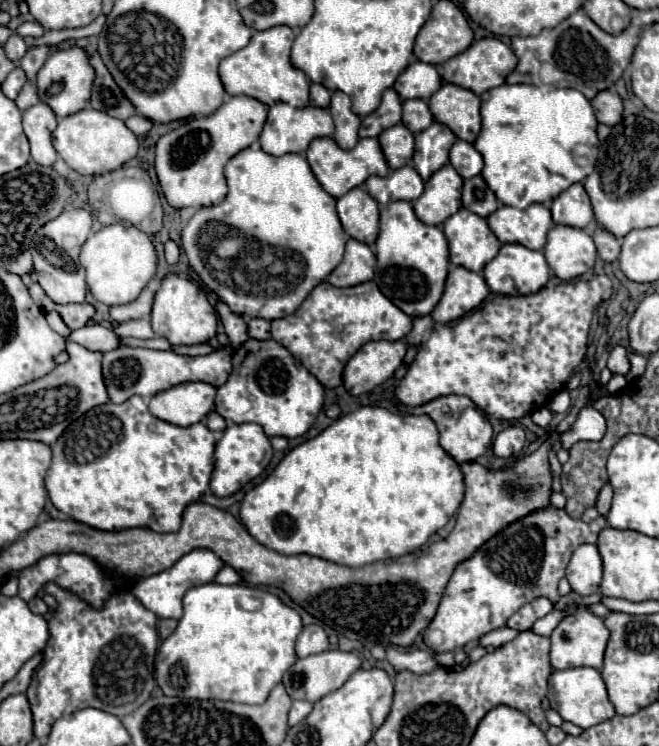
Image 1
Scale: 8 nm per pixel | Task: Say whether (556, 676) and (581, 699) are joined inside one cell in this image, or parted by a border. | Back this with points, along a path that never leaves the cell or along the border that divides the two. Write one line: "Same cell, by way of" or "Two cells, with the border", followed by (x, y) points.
Same cell, by way of (570, 680)

